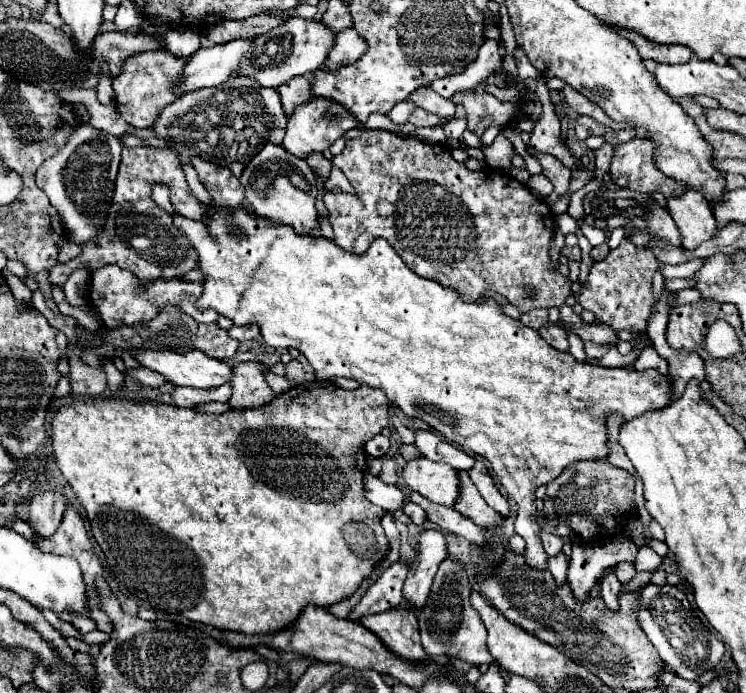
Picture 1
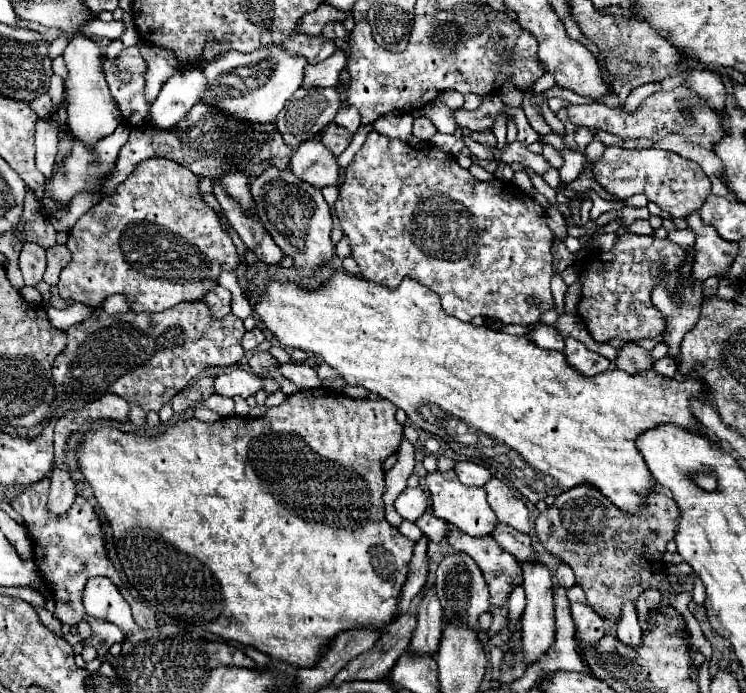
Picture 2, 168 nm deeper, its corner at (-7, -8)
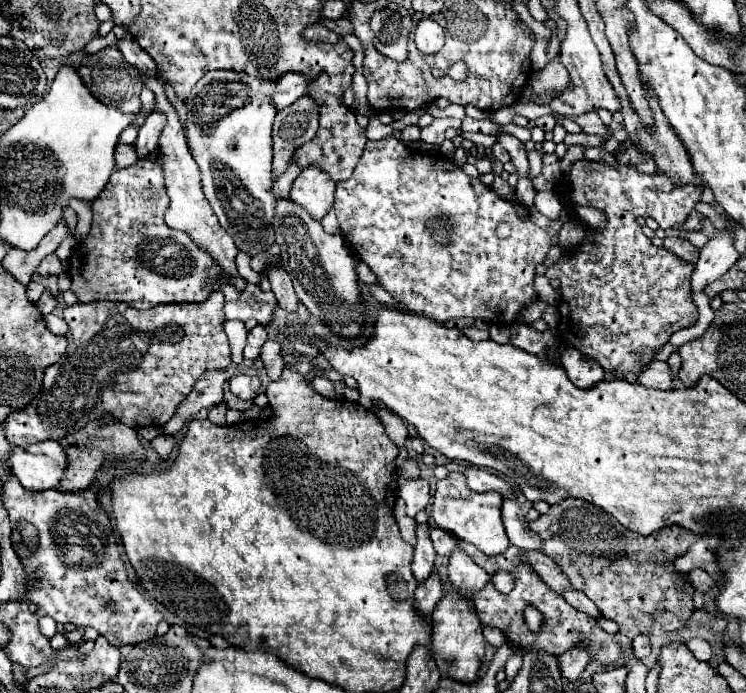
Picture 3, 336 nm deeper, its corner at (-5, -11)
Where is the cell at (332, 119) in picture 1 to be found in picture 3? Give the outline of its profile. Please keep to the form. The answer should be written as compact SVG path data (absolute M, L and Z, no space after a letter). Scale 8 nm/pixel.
M309 167L307 171L301 171L293 183L291 201L301 205L313 219L321 221L333 207L333 193L335 183L331 183L331 179L327 179L317 167Z

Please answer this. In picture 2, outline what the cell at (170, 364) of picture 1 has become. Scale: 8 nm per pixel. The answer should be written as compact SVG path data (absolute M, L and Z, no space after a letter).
M237 366L237 368L229 368L227 372L217 374L213 378L213 388L215 388L215 394L221 394L221 396L247 398L263 388L263 378Z

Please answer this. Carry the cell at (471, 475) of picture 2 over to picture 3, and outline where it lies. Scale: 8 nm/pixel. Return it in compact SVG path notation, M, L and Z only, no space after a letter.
M469 467L465 471L465 477L467 477L467 485L477 491L477 493L485 493L485 491L497 491L501 493L503 497L507 499L517 499L515 491L511 489L511 485L507 481L503 481L501 477L497 477L495 473L489 473L485 469L479 469L479 467Z

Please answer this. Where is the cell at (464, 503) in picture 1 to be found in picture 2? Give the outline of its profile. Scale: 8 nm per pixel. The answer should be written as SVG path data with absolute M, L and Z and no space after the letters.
M497 522L491 536L493 536L493 540L497 544L501 544L501 548L505 552L513 554L517 560L521 560L521 562L535 560L533 548L531 548L531 538L527 534L521 534L515 528L511 528L511 526L503 524L503 522Z

